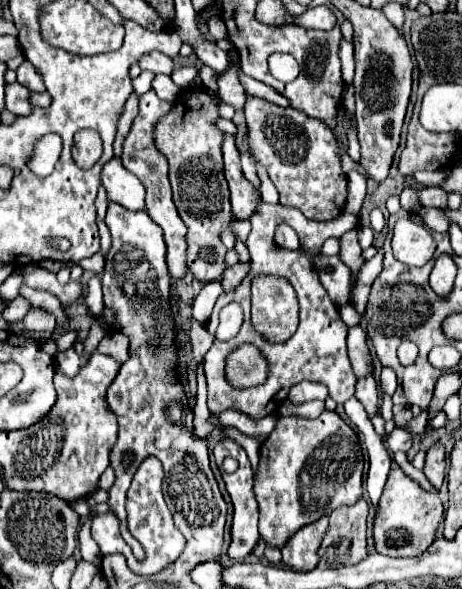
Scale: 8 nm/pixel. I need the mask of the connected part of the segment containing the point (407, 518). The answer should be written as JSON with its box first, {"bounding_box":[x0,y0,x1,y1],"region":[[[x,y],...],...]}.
{"bounding_box":[374,467,444,557],"region":[[[394,467],[388,475],[384,493],[378,503],[378,513],[374,517],[374,549],[388,557],[418,557],[434,543],[442,517],[444,507],[438,493],[424,491],[400,467]]]}

